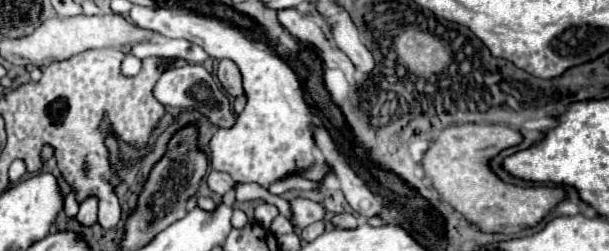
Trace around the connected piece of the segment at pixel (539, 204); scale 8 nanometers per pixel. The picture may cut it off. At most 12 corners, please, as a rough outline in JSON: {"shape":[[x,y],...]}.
{"shape":[[452,125],[422,157],[434,191],[484,233],[534,227],[560,187],[502,183],[486,165],[522,135]]}

